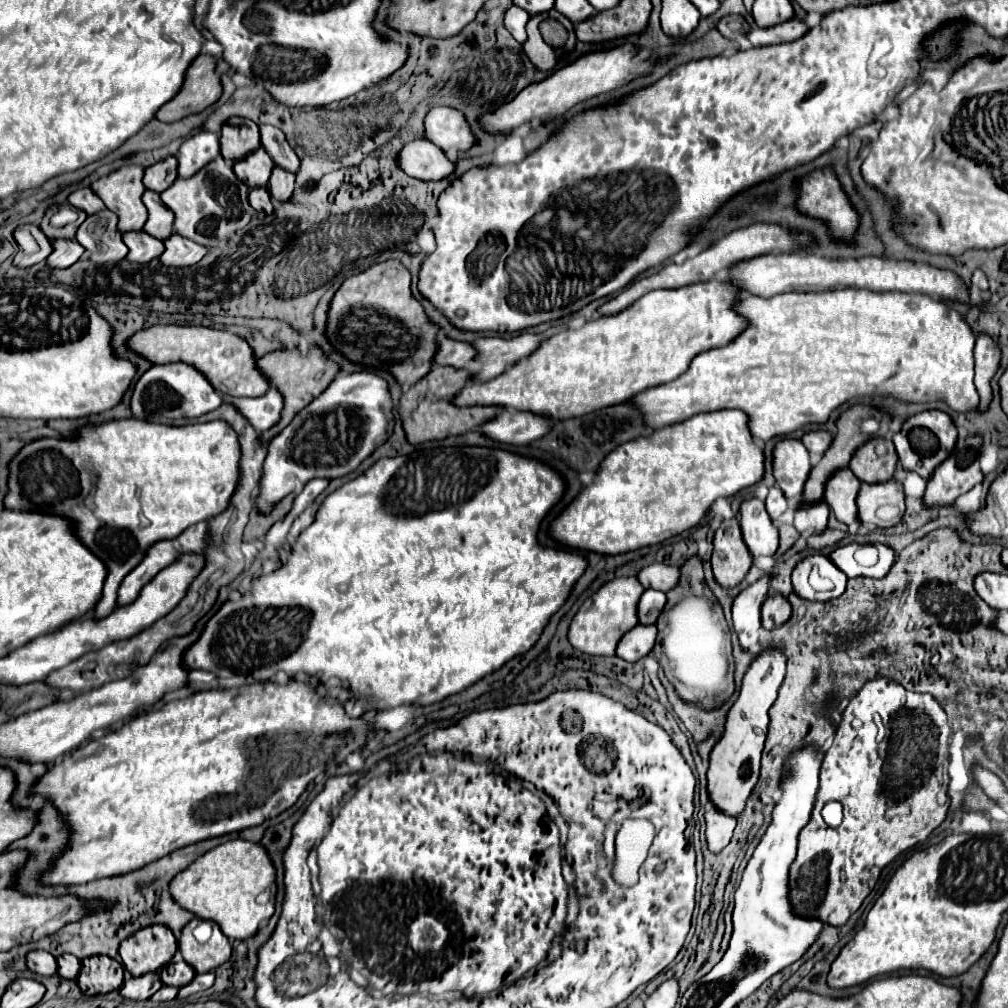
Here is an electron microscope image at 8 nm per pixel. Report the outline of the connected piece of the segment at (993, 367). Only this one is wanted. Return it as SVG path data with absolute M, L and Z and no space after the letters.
M977 336L975 342L975 386L981 398L979 408L987 408L991 400L989 380L999 368L999 348L989 336Z

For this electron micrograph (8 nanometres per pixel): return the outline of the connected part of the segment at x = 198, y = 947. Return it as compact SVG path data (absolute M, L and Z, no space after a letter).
M194 918L181 930L179 952L181 952L183 960L189 966L193 966L193 970L197 974L203 974L203 972L217 970L221 964L225 964L231 958L231 942L227 936L223 936L223 932L217 926L213 926L213 934L211 934L209 942L199 944L193 938L193 930L199 922L199 918Z

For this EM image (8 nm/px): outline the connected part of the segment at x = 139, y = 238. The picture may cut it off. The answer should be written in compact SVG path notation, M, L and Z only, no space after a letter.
M143 230L125 232L125 234L123 234L123 242L125 242L125 246L129 248L127 258L129 258L131 262L137 262L137 264L147 264L147 262L151 262L153 258L159 258L161 252L165 250L161 240L149 236L149 234L143 232Z

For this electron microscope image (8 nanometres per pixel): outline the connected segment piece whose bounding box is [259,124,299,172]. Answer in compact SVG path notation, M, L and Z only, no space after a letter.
M261 124L259 130L261 130L261 148L271 156L271 160L289 172L297 172L299 158L293 152L293 148L287 144L285 134L269 124Z

